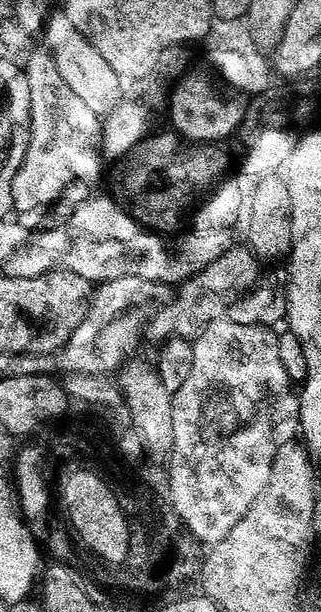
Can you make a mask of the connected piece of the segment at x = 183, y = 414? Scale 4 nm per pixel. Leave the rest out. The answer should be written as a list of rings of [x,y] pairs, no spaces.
[[[219,320],[218,322],[207,323],[202,330],[192,339],[194,355],[192,357],[191,372],[187,375],[187,380],[183,381],[179,389],[172,393],[173,407],[171,408],[171,436],[176,443],[176,457],[174,459],[174,475],[178,480],[182,480],[181,498],[177,500],[177,510],[185,514],[185,518],[180,521],[184,529],[189,532],[197,530],[194,536],[202,544],[212,544],[223,540],[235,524],[255,504],[256,497],[267,485],[267,478],[271,473],[272,462],[275,460],[275,454],[279,445],[278,439],[273,439],[273,422],[282,422],[283,425],[294,425],[295,419],[299,414],[299,398],[292,390],[291,379],[288,376],[287,368],[281,359],[281,344],[278,335],[268,326],[252,326],[251,324],[239,324],[238,322],[228,322]]]

